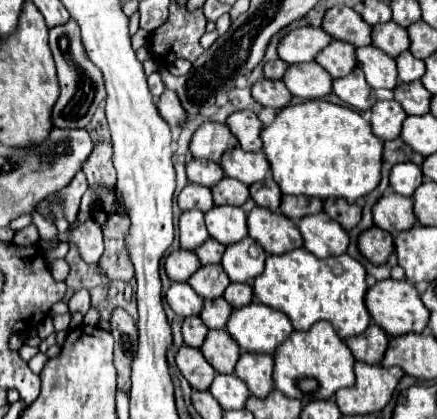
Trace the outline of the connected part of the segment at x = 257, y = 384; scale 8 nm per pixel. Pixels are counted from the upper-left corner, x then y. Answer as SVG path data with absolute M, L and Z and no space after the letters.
M242 352L234 374L238 374L244 384L248 386L248 390L262 398L268 396L268 392L272 390L272 370L274 370L274 360L270 354L252 354L252 352Z

